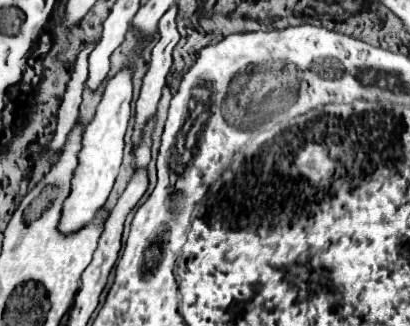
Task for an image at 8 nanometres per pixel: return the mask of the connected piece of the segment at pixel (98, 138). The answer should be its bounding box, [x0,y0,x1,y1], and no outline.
[59,69,133,235]

